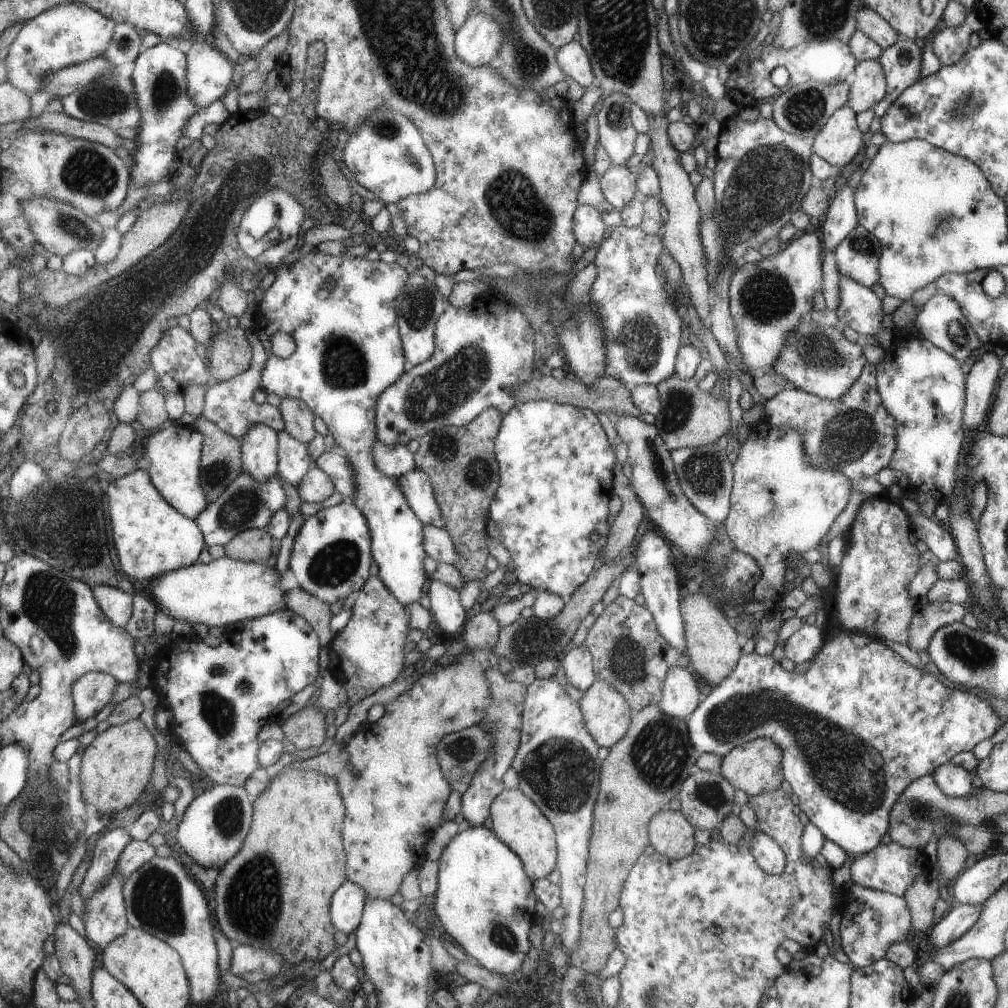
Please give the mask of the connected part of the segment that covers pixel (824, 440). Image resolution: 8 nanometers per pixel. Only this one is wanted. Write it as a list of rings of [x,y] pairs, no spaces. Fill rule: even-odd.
[[[867,363],[861,370],[856,383],[844,395],[834,400],[823,399],[816,395],[792,388],[785,388],[764,403],[765,421],[769,426],[790,427],[803,432],[804,450],[815,466],[823,470],[835,470],[847,478],[873,477],[881,468],[889,467],[892,455],[896,451],[896,420],[888,414],[883,400],[876,390],[876,368]]]

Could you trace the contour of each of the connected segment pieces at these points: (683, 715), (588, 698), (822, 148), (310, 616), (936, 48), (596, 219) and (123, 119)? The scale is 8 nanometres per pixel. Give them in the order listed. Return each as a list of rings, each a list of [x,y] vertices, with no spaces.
[[[673,667],[664,679],[663,697],[657,703],[661,713],[686,720],[699,705],[697,684],[689,668]]]
[[[596,679],[578,702],[585,727],[597,746],[610,748],[627,733],[634,712],[608,683]]]
[[[841,106],[827,118],[815,137],[811,138],[813,153],[838,171],[862,148],[863,136],[857,128],[855,116],[851,108]]]
[[[298,586],[288,592],[286,607],[303,616],[311,624],[323,642],[323,650],[327,651],[335,638],[335,635],[329,630],[332,616],[330,605]]]
[[[975,6],[966,13],[964,22],[955,28],[945,27],[931,38],[931,50],[943,65],[958,62],[969,49],[968,39],[972,32],[983,34],[983,26]]]
[[[577,206],[576,215],[572,218],[572,232],[575,243],[585,250],[597,247],[603,238],[606,225],[600,211],[593,206]]]
[[[111,68],[96,81],[89,82],[85,89],[77,90],[75,93],[63,97],[61,102],[64,108],[63,113],[72,118],[101,124],[111,128],[111,130],[129,128],[137,131],[143,126],[143,112],[141,112],[137,100],[133,78],[125,78],[114,68]]]

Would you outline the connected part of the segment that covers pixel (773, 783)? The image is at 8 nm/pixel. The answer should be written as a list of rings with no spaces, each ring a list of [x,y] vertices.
[[[766,737],[738,745],[726,753],[721,760],[719,774],[732,784],[735,790],[742,791],[748,797],[773,791],[780,787],[783,776],[783,752]]]

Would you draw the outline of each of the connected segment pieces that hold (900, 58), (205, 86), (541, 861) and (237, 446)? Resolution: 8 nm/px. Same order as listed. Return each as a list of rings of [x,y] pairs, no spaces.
[[[900,39],[896,44],[882,50],[877,58],[884,70],[887,93],[884,99],[872,107],[874,116],[883,116],[895,98],[915,83],[921,68],[921,48],[910,39]]]
[[[200,40],[194,42],[188,53],[188,94],[196,102],[198,108],[209,107],[213,102],[223,99],[233,84],[236,62],[229,60],[223,52],[214,47],[213,41]]]
[[[518,787],[503,790],[496,801],[493,802],[490,812],[494,832],[503,843],[506,843],[520,856],[529,878],[533,882],[546,878],[556,866],[556,832],[553,832],[554,827],[545,818],[541,808]]]
[[[205,415],[197,417],[193,426],[204,435],[201,483],[213,503],[244,470],[242,440],[221,430]]]

